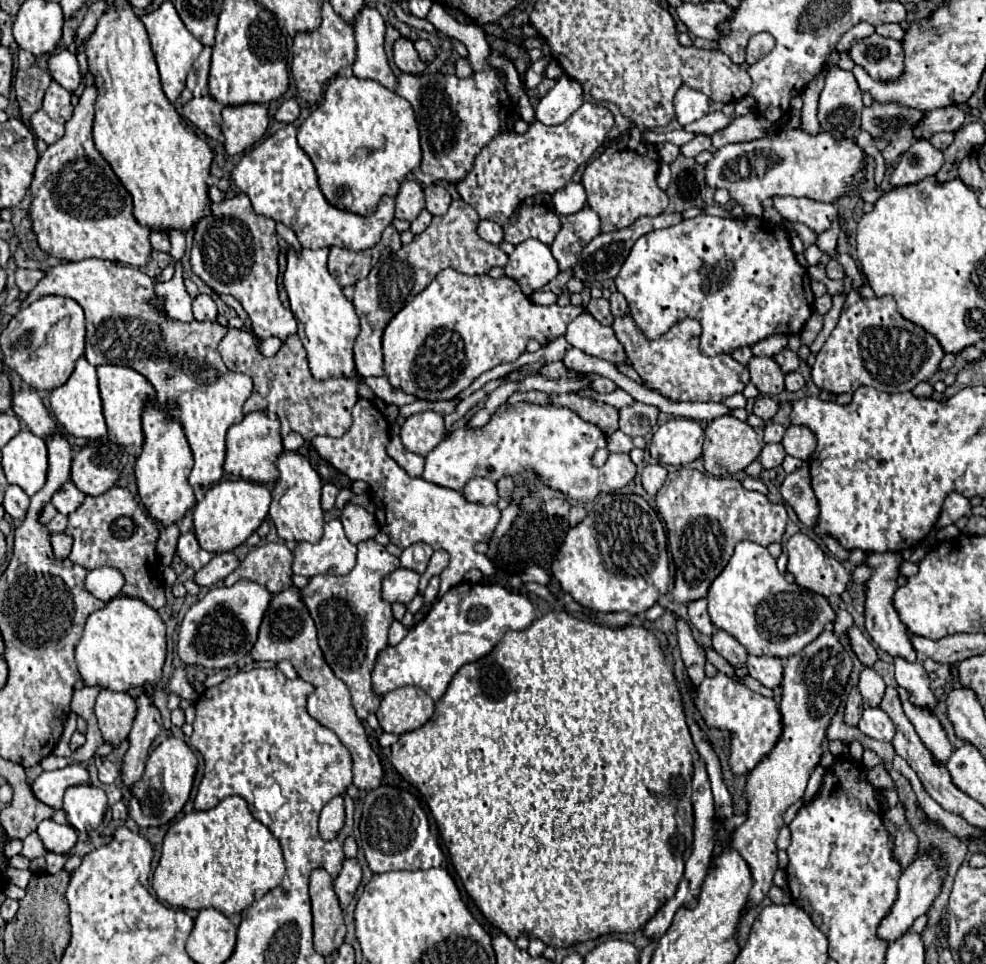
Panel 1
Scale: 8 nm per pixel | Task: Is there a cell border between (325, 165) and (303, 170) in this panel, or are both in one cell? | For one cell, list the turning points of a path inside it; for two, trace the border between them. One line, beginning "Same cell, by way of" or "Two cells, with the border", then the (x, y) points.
Two cells, with the border (298, 125), (298, 145), (312, 160), (320, 189), (326, 201), (329, 201), (330, 205), (338, 209), (353, 213)

